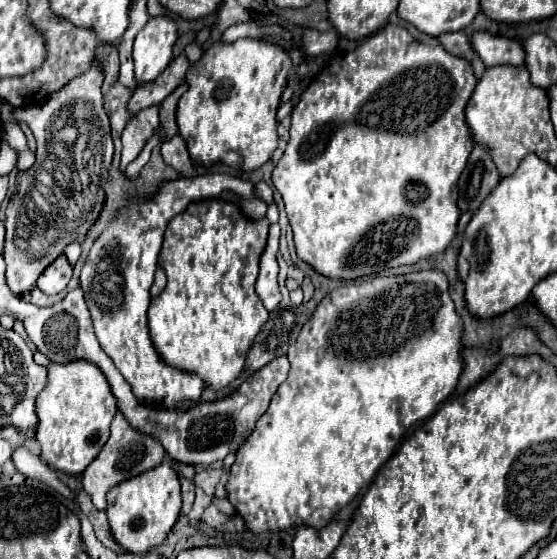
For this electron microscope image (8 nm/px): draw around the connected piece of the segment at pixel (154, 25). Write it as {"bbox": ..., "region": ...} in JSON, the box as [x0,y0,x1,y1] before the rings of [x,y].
{"bbox":[133,17,177,83],"region":[[[151,17],[137,33],[133,43],[135,81],[151,83],[171,61],[171,49],[177,39],[175,21],[169,17]]]}

